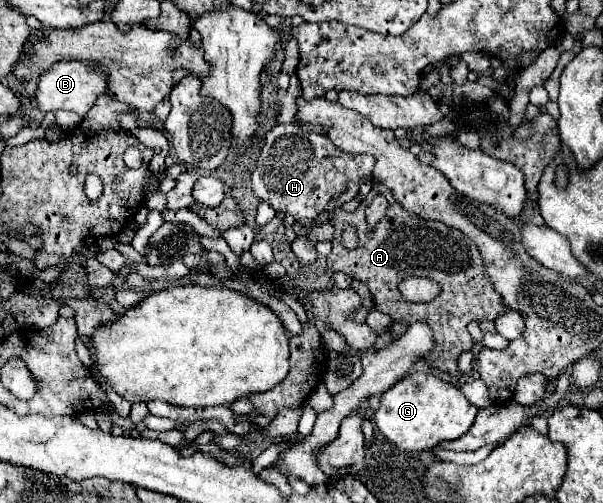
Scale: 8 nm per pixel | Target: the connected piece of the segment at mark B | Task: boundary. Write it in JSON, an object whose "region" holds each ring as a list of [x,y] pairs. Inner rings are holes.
{"region":[[[59,61],[53,63],[41,77],[35,93],[35,101],[41,113],[67,109],[77,115],[85,115],[107,89],[107,69],[103,65],[89,65],[85,61]]]}

